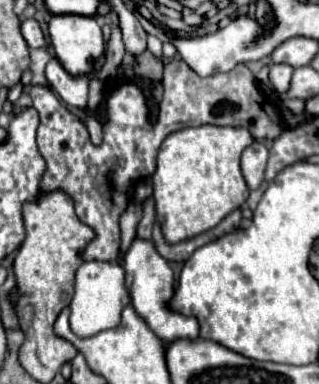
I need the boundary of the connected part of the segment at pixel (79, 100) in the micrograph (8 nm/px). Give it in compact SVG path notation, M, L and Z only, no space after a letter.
M105 56L97 58L95 64L93 64L93 70L83 74L83 76L71 76L61 64L57 58L51 58L49 64L47 64L47 80L49 84L57 90L57 94L71 106L77 106L77 108L83 108L87 104L87 88L89 88L89 80L97 78L101 66L105 62Z

